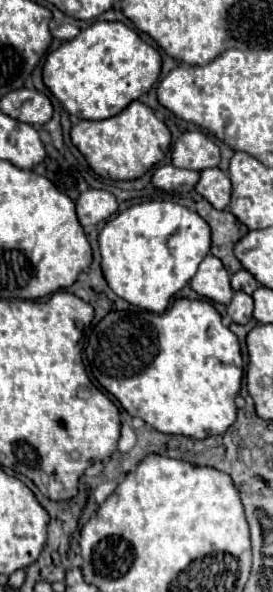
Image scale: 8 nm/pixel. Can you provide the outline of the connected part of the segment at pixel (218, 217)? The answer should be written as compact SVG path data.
M199 199L195 205L195 211L207 221L211 227L211 255L219 257L225 265L225 269L233 275L241 269L241 263L233 255L235 243L245 237L249 231L245 225L241 225L227 209L219 211L209 205L209 201Z

